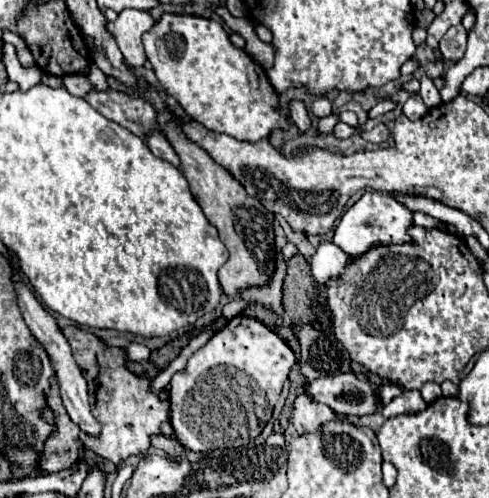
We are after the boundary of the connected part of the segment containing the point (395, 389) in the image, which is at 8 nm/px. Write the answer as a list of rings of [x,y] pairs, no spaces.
[[[383,383],[377,387],[377,393],[381,393],[383,405],[387,405],[393,397],[399,397],[403,393],[403,389],[399,385],[393,385],[393,383]]]

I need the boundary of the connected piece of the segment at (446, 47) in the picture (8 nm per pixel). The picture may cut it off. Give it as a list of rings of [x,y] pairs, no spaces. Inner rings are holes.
[[[463,25],[451,27],[439,41],[439,51],[445,59],[461,59],[467,45],[467,31]]]

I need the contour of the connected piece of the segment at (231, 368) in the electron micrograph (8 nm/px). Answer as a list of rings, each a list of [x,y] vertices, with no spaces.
[[[247,315],[233,317],[189,357],[187,367],[169,383],[171,427],[181,445],[189,451],[211,451],[253,441],[271,419],[293,363],[293,351],[261,321]]]

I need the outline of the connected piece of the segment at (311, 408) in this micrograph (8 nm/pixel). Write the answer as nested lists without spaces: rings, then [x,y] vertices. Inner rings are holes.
[[[301,393],[295,397],[291,423],[295,425],[297,433],[309,433],[331,419],[337,419],[337,415],[327,405],[313,401],[311,397],[307,397],[307,393]]]

